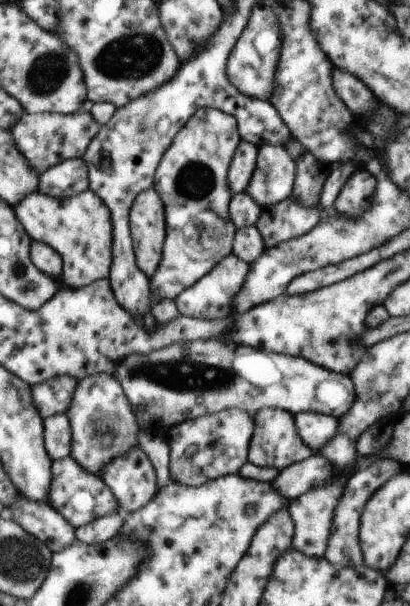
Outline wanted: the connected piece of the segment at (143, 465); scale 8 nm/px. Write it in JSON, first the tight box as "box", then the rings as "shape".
{"box":[98,447,157,516],"shape":[[[139,447],[113,458],[98,476],[115,496],[118,512],[123,516],[145,506],[157,493],[153,464]]]}

